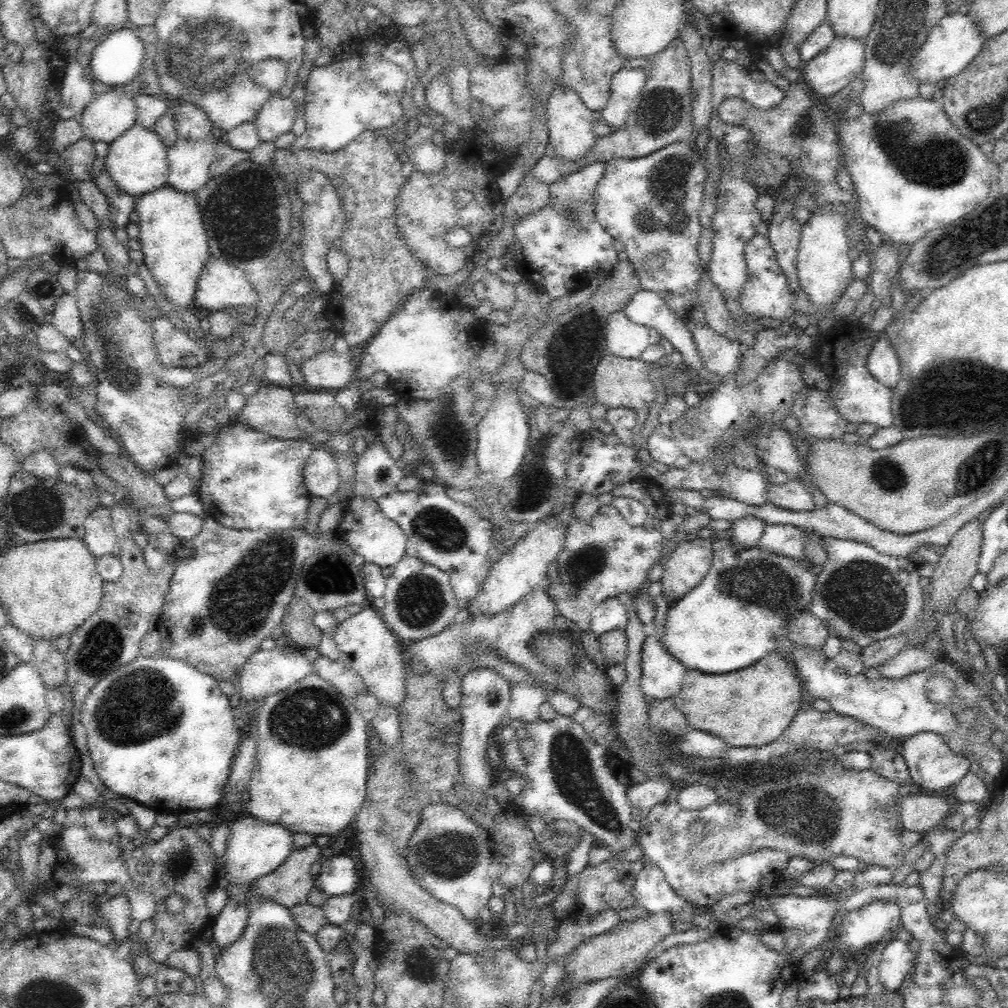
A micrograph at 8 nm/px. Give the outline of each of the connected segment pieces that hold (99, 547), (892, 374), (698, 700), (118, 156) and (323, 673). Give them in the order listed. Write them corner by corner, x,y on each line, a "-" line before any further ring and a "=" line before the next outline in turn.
100,505
84,521
84,542
97,559
115,551
117,534
113,527
110,507
=
878,336
867,359
870,374
883,386
892,388
900,381
899,366
896,350
890,345
890,341
884,336
=
776,650
766,653
754,666
736,674
700,674
687,669
682,688
671,703
686,717
692,729
710,732
729,746
764,746
774,742
800,710
802,685
796,667
=
134,123
118,139
110,143
105,169
117,188
130,196
139,197
167,185
167,150
168,146
164,146
162,139
154,130
=
319,655
313,662
313,670
350,700
355,697
356,693
366,690
366,685
359,674
351,668
345,668
341,661
330,660
326,656

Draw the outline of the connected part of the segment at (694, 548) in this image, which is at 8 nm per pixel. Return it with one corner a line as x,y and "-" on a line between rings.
699,536
684,540
668,554
660,580
668,603
683,598
684,594
702,582
712,566
713,540

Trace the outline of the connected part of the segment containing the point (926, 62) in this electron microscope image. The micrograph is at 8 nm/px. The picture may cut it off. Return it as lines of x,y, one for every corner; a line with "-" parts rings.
946,14
916,51
911,62
911,75
919,82
938,82
956,76
962,72
980,52
985,38
979,31
978,25
967,14

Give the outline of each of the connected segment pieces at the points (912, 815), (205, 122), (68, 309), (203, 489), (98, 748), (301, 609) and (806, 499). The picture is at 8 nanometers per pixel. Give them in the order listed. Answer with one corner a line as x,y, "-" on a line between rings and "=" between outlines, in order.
917,790
903,798
900,806
902,830
926,834
939,827
942,819
951,813
944,793
927,795
=
184,103
178,108
175,118
177,119
178,137
196,140
206,139
212,135
214,125
199,106
=
65,293
57,302
52,325
64,335
74,341
82,338
83,327
80,319
79,309
75,302
74,294
=
232,420
201,455
203,475
196,494
204,504
206,516
236,530
302,528
307,521
311,495
303,480
303,468
314,447
315,443
306,438
274,438
=
138,655
132,662
118,667
118,670
112,674
104,676
97,682
86,700
80,706
82,712
78,712
76,721
81,722
85,727
86,744
88,745
89,755
93,761
93,766
100,780
104,783
107,793
132,798
144,806
150,806
157,813
174,813
186,811
198,811
201,809
210,809
218,805
223,798
226,781
228,780
231,766
241,743
240,736
242,732
234,724
234,714
230,708
230,702
226,698
228,690
213,674
201,673
195,666
188,664
185,660
179,658
170,658
161,656
160,658
144,658
=
296,596
286,609
281,624
284,634
290,636
298,648
318,648
322,632
314,624
314,611
302,598
=
788,479
786,483
770,484
767,502
786,510
811,511
814,509
812,494
799,481

